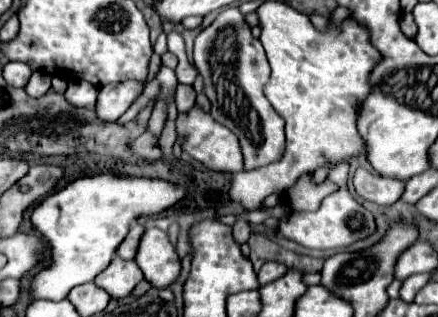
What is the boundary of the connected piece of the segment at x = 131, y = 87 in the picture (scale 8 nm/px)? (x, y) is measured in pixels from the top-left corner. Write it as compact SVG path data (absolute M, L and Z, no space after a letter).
M124 81L102 87L96 103L98 117L106 121L116 121L118 117L122 117L128 107L138 99L138 95L142 95L144 85L144 81Z

